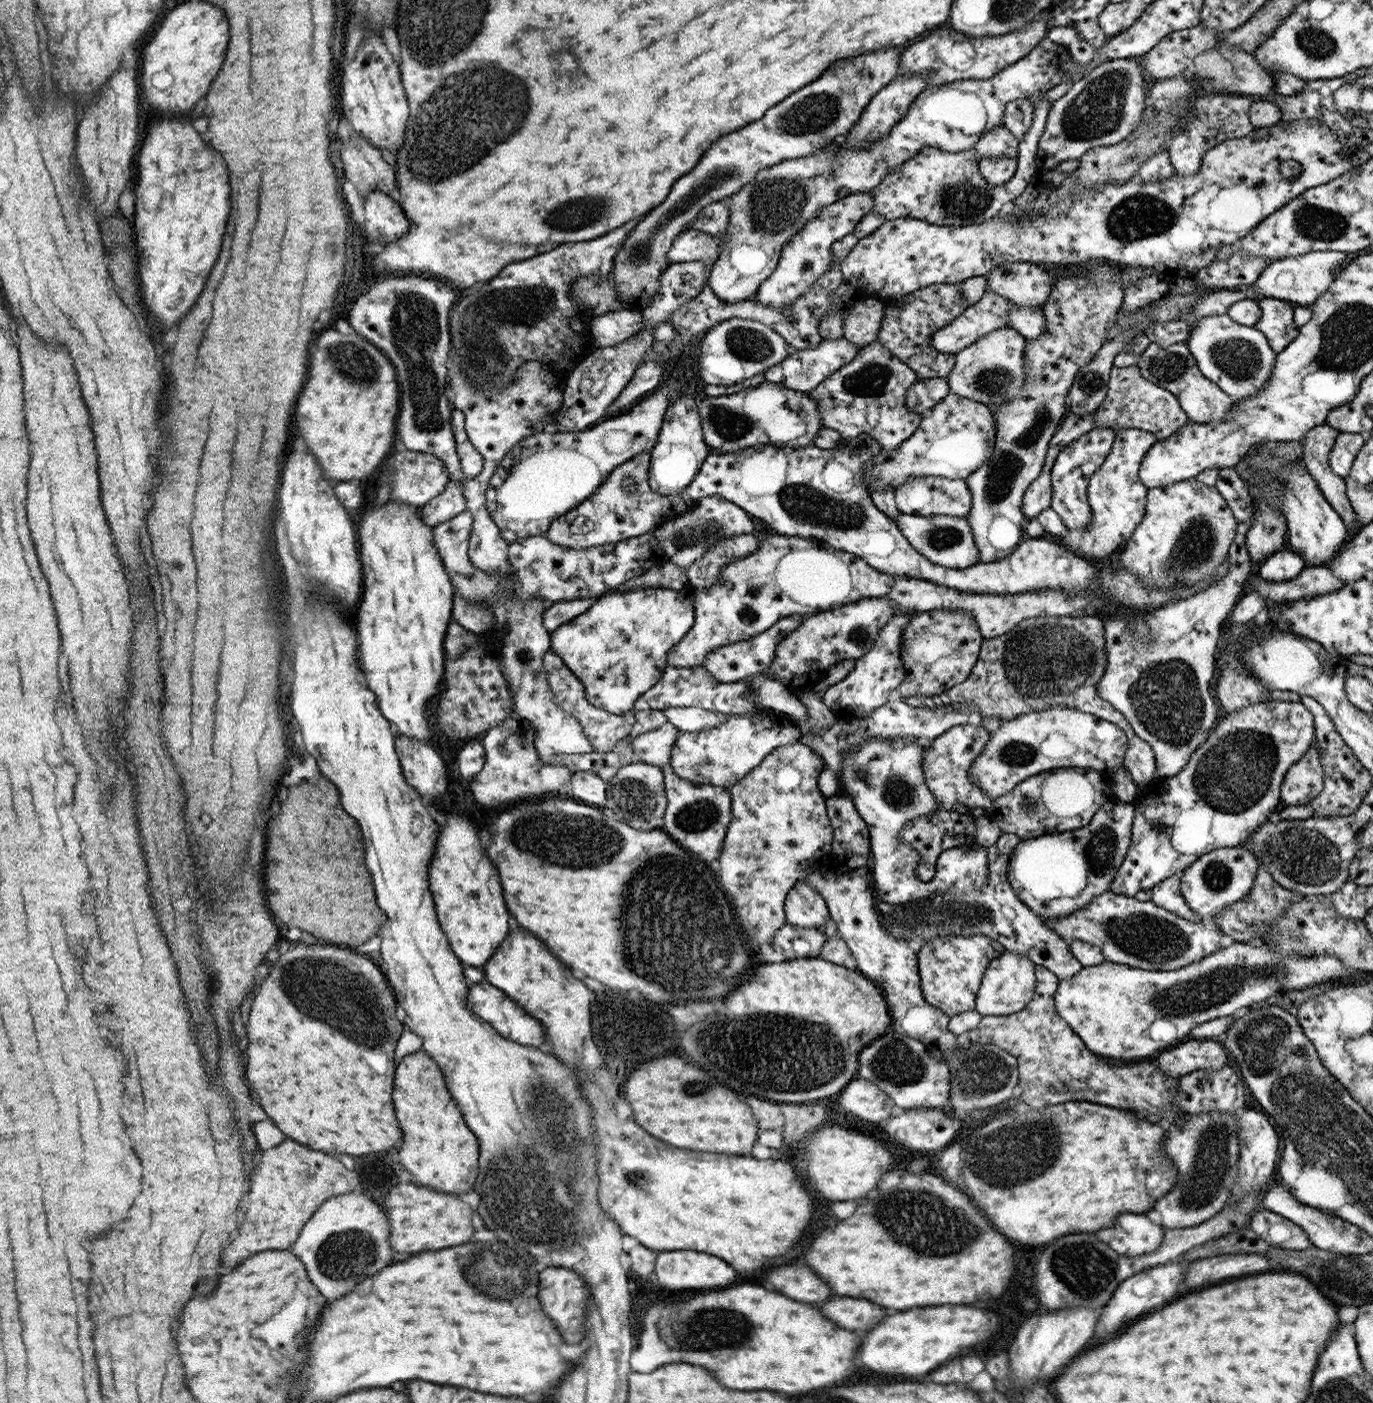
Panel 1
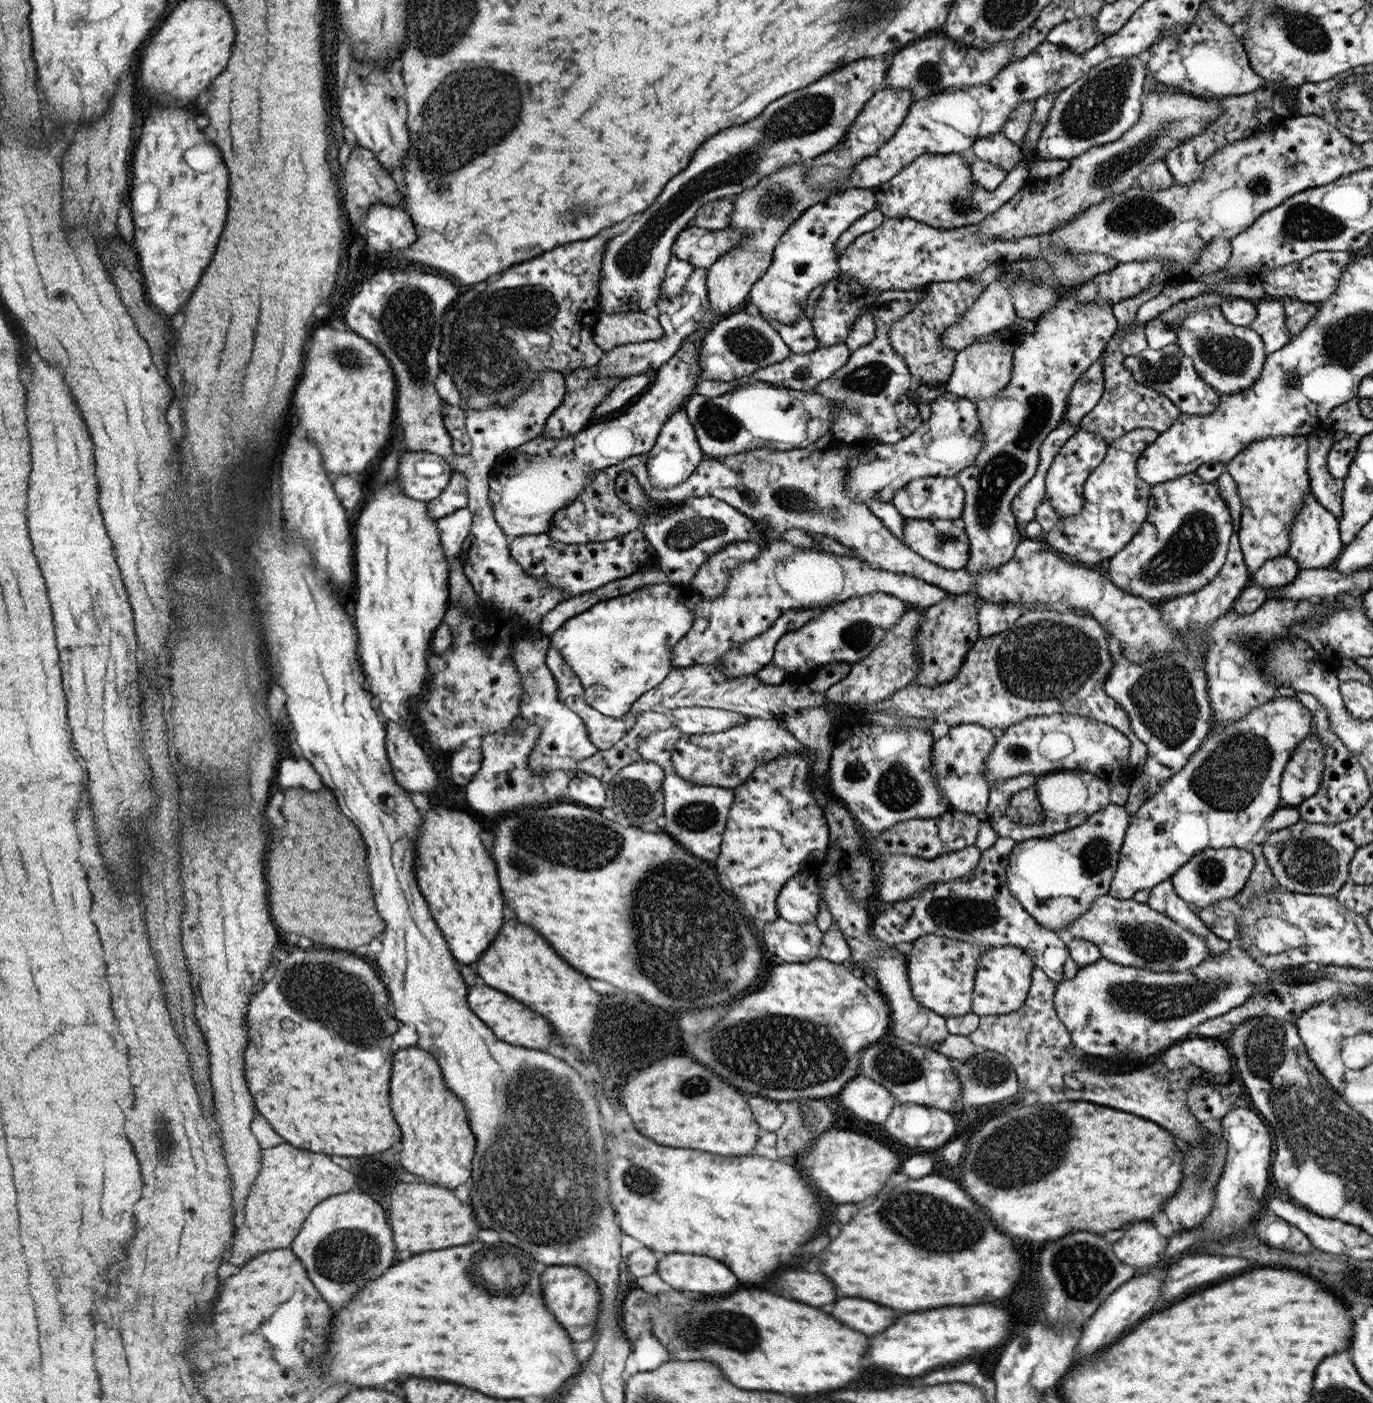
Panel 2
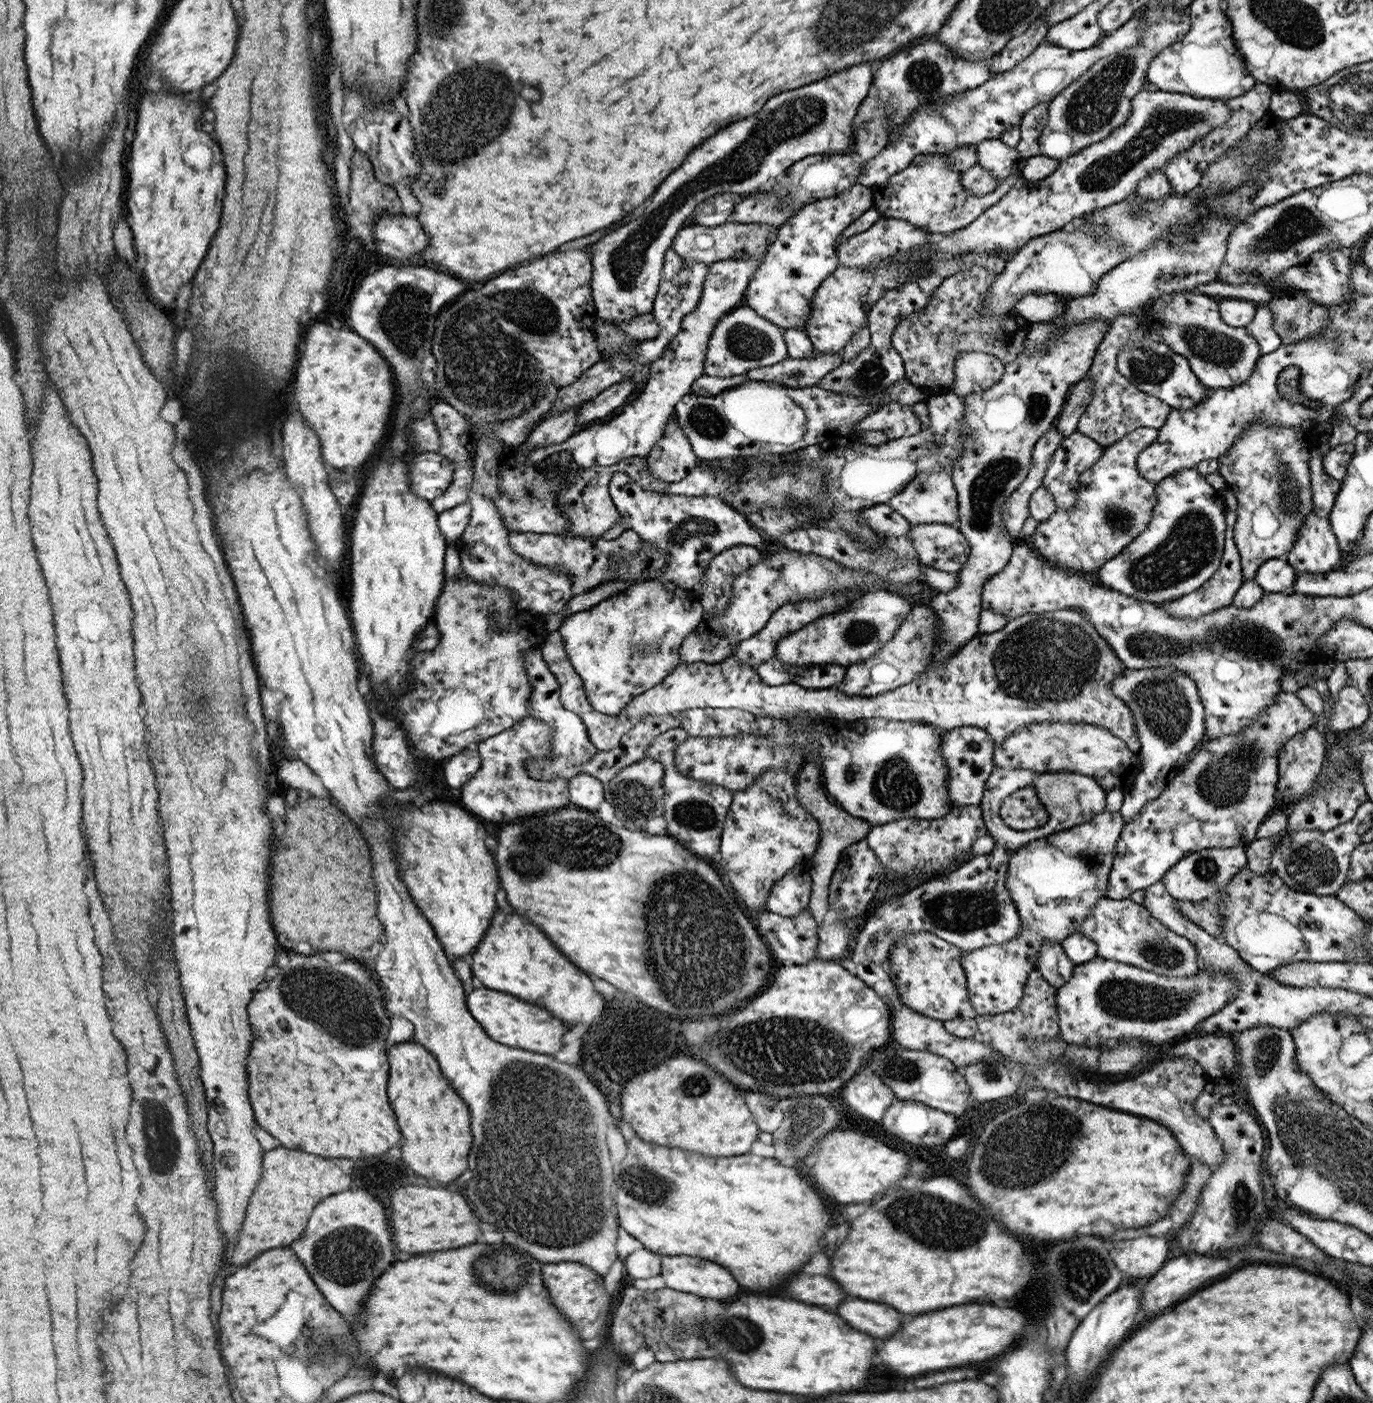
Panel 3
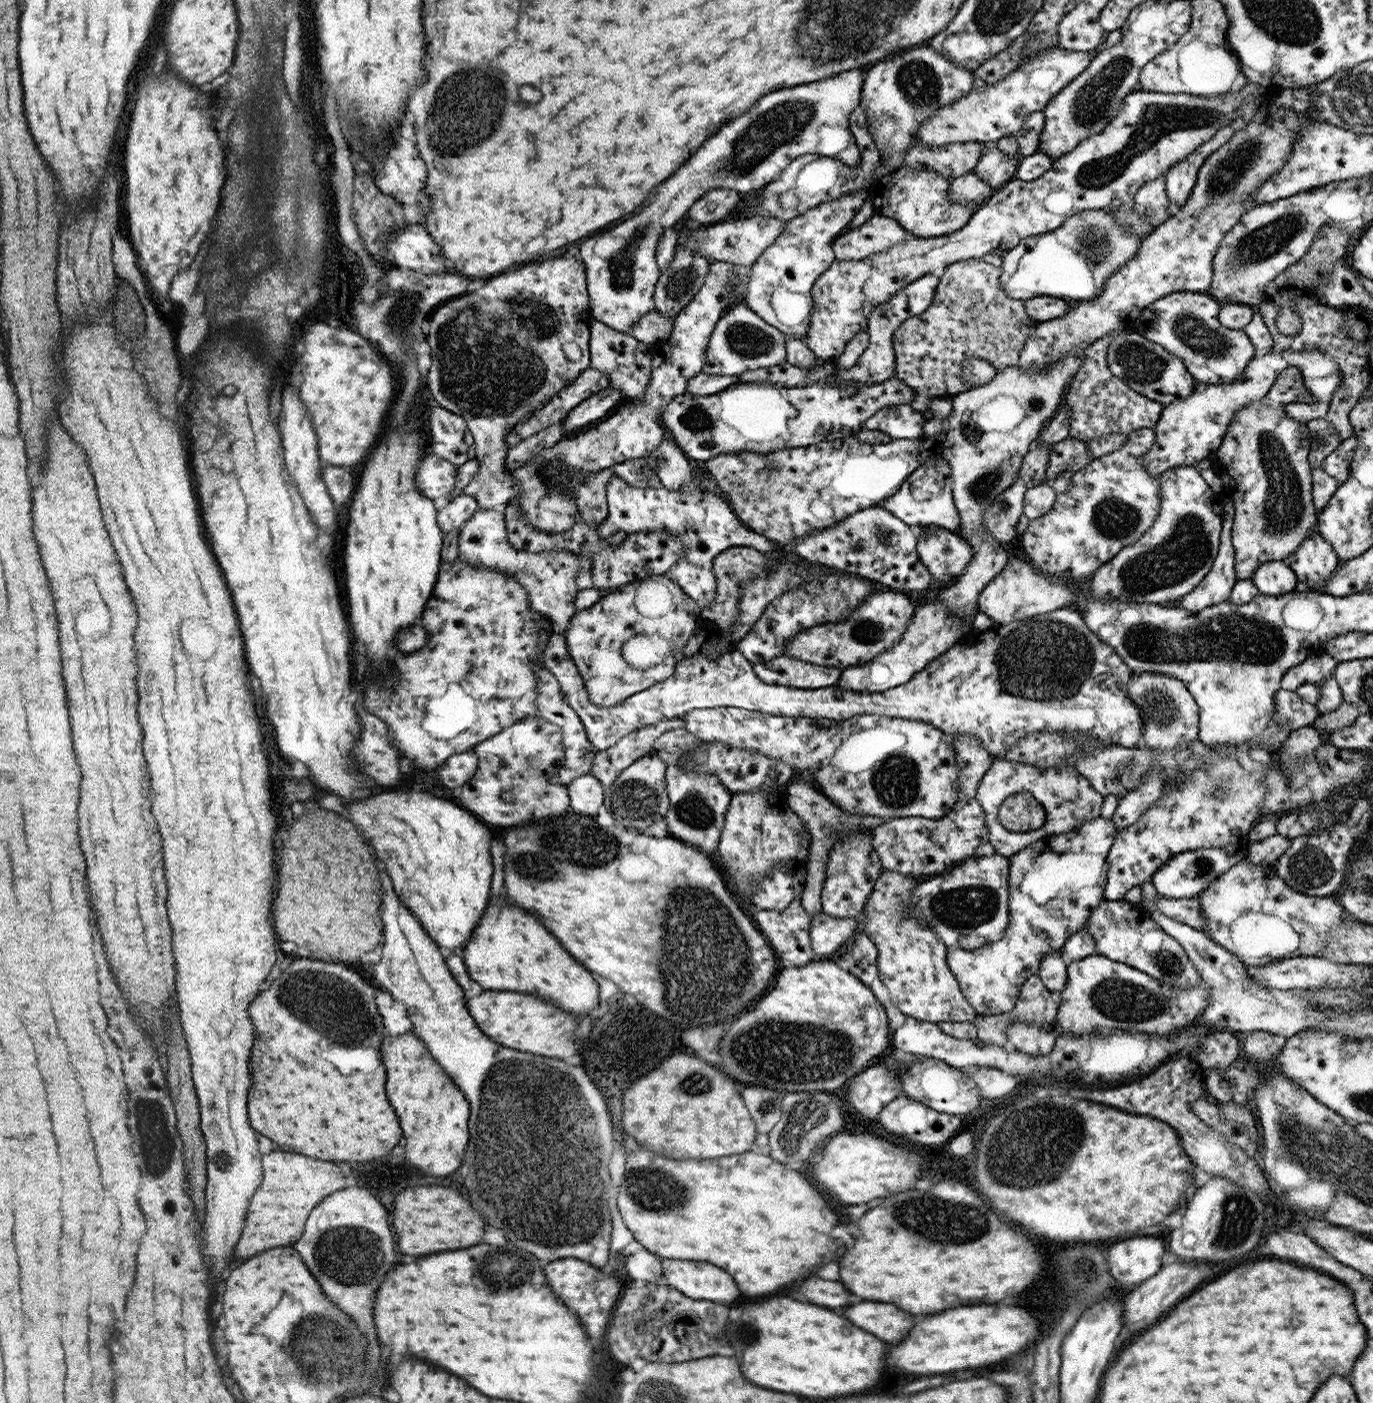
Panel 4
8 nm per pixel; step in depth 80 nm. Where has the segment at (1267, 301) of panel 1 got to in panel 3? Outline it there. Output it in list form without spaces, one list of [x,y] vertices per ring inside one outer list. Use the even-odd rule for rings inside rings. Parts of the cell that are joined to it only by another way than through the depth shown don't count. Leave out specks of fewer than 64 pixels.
[[[1267,303],[1257,305],[1254,318],[1245,329],[1259,344],[1261,354],[1270,354],[1283,345],[1280,335],[1273,329],[1273,312],[1267,307]]]

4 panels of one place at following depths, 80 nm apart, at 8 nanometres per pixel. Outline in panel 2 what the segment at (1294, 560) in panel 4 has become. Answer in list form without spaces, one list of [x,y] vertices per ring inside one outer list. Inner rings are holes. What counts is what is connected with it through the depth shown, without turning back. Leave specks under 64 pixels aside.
[[[1312,492],[1302,502],[1300,513],[1294,517],[1290,531],[1290,546],[1287,556],[1293,558],[1300,569],[1332,568],[1345,544],[1341,541],[1338,518],[1324,509]]]

